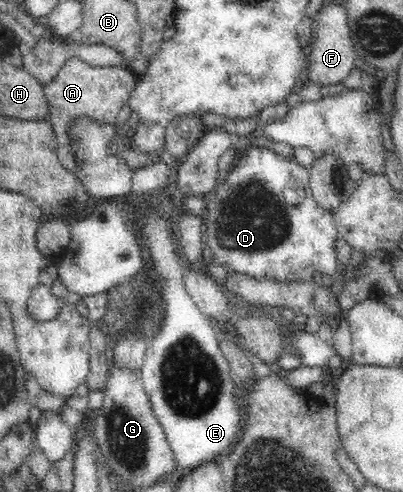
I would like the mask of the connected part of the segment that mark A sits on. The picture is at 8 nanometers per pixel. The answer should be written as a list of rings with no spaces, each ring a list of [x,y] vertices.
[[[71,58],[65,62],[53,82],[43,84],[49,111],[44,120],[53,125],[57,139],[57,156],[66,169],[75,172],[81,166],[80,160],[75,158],[72,142],[69,141],[69,124],[77,118],[90,118],[97,124],[115,124],[119,110],[127,104],[137,81],[138,76],[128,69],[117,66],[99,68],[86,64],[81,58]]]

